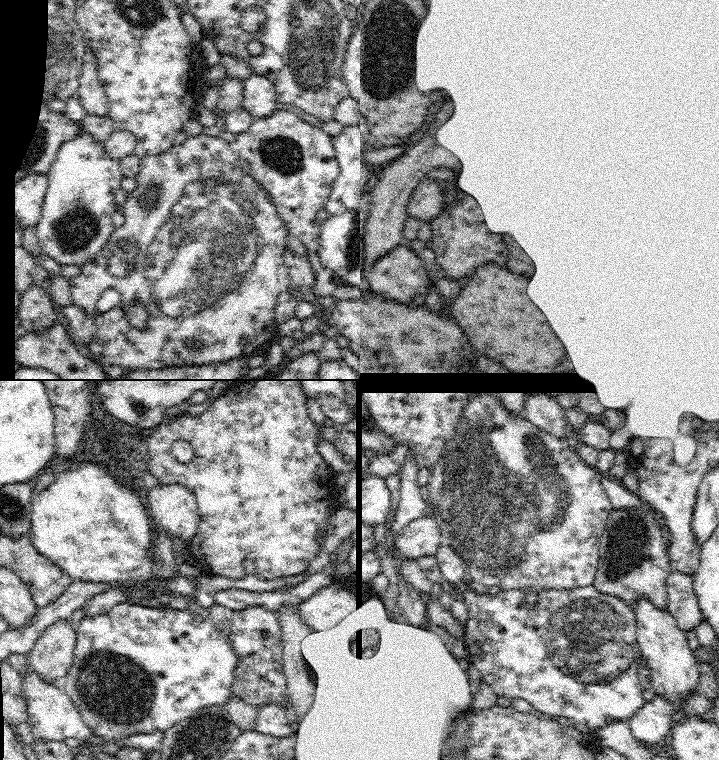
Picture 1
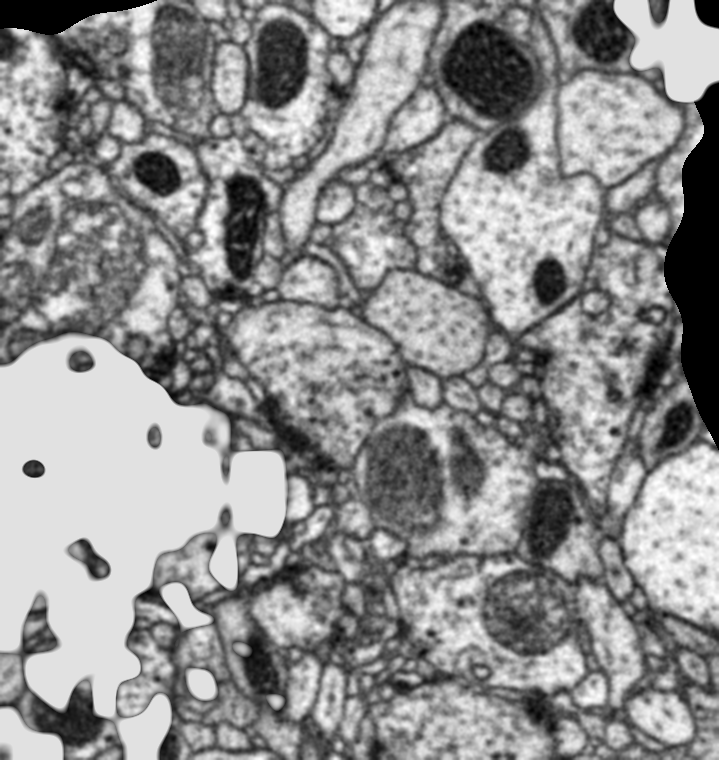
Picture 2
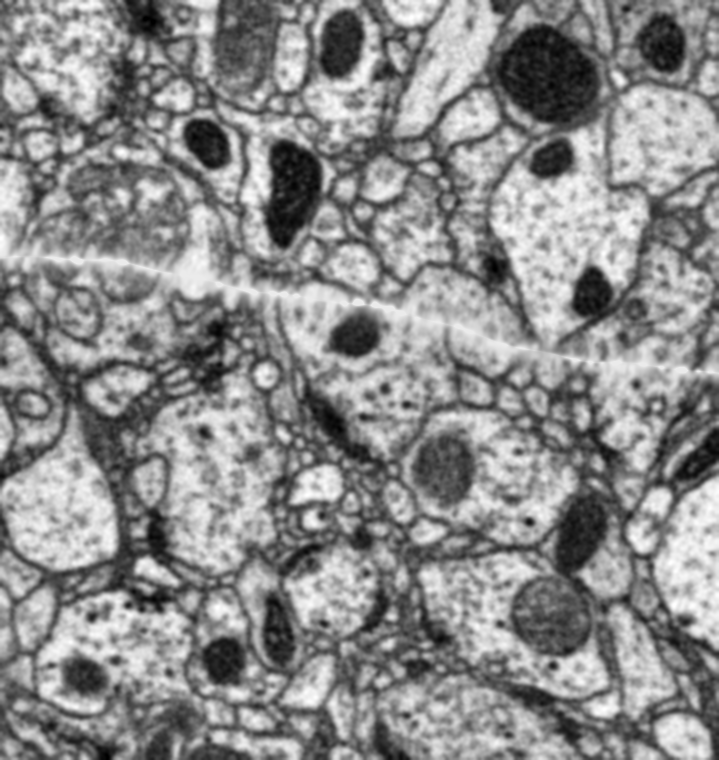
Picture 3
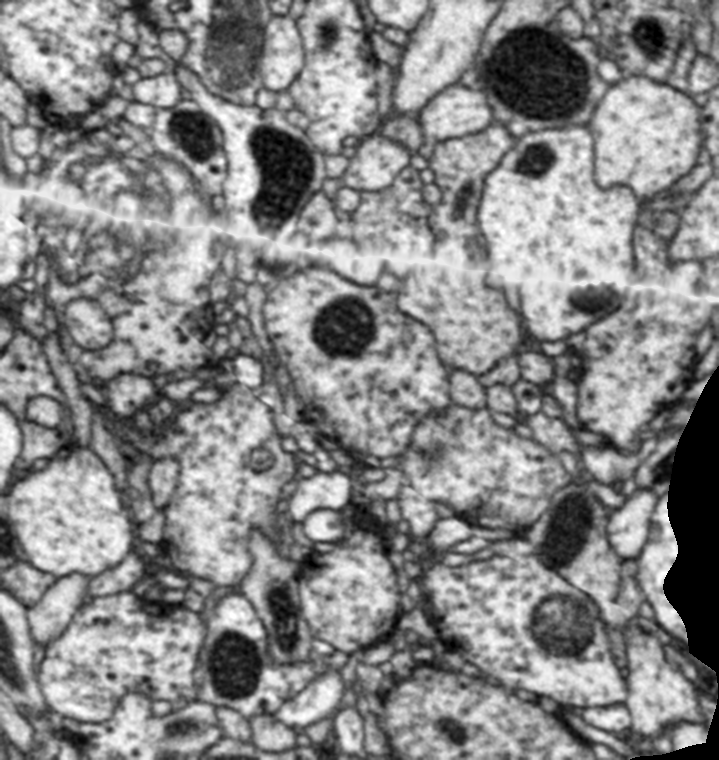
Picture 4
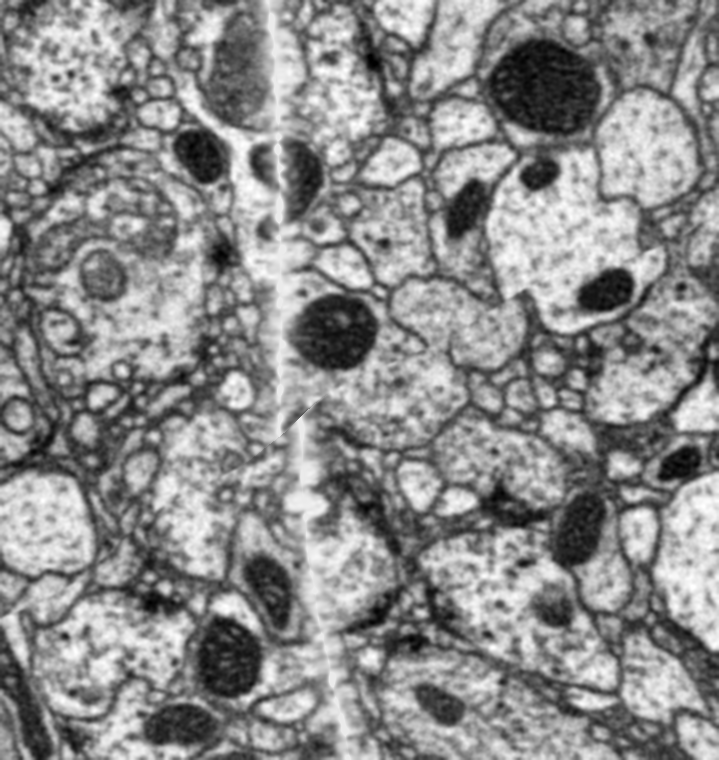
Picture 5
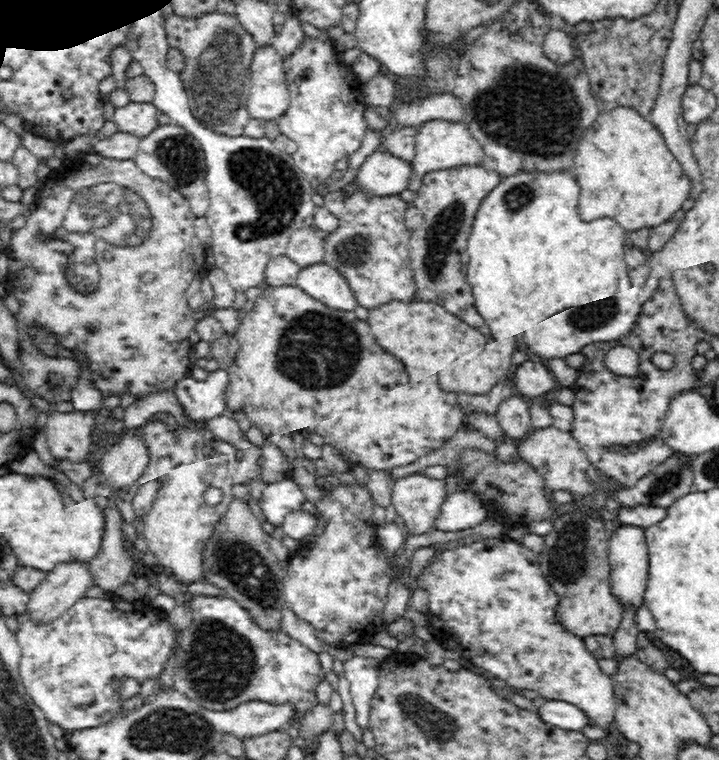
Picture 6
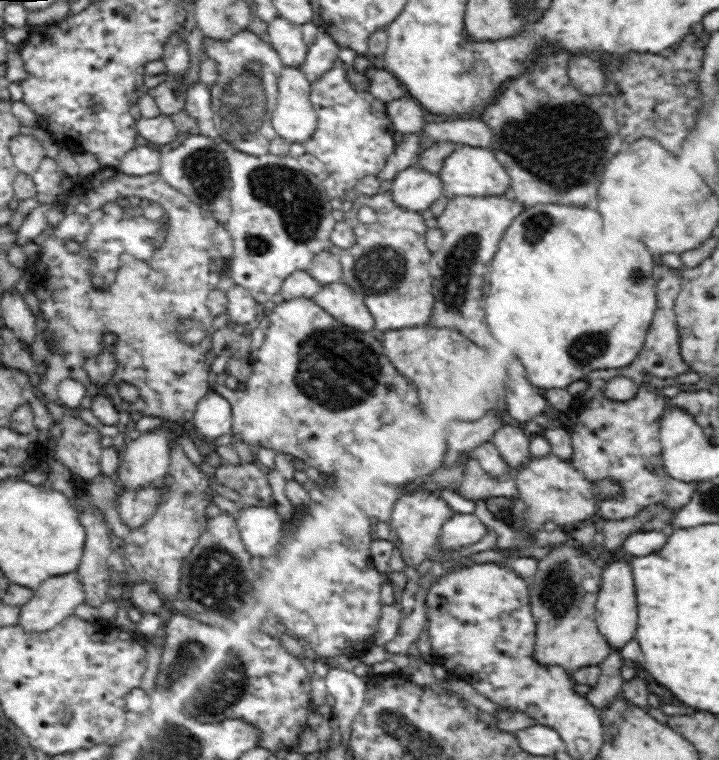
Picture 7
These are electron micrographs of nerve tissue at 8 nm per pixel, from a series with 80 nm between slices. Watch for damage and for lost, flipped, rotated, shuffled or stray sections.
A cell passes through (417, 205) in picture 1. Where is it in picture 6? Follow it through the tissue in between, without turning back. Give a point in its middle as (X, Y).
(381, 175)

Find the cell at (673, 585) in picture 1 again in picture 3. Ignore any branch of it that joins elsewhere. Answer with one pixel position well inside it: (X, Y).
(643, 597)

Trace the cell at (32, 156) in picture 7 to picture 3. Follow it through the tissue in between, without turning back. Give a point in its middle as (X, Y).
(21, 95)

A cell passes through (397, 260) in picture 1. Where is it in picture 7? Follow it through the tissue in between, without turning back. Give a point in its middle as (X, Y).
(341, 301)

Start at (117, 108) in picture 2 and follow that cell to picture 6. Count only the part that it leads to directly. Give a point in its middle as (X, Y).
(140, 119)

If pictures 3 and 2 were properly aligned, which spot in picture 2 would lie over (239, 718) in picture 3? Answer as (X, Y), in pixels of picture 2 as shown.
(223, 742)

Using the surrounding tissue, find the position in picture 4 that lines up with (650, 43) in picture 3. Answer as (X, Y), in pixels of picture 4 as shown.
(638, 36)

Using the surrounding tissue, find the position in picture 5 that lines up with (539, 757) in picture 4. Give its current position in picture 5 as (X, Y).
(531, 736)

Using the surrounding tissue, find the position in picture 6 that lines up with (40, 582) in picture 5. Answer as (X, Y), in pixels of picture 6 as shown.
(52, 576)

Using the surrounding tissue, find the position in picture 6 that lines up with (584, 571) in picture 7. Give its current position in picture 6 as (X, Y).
(591, 544)

